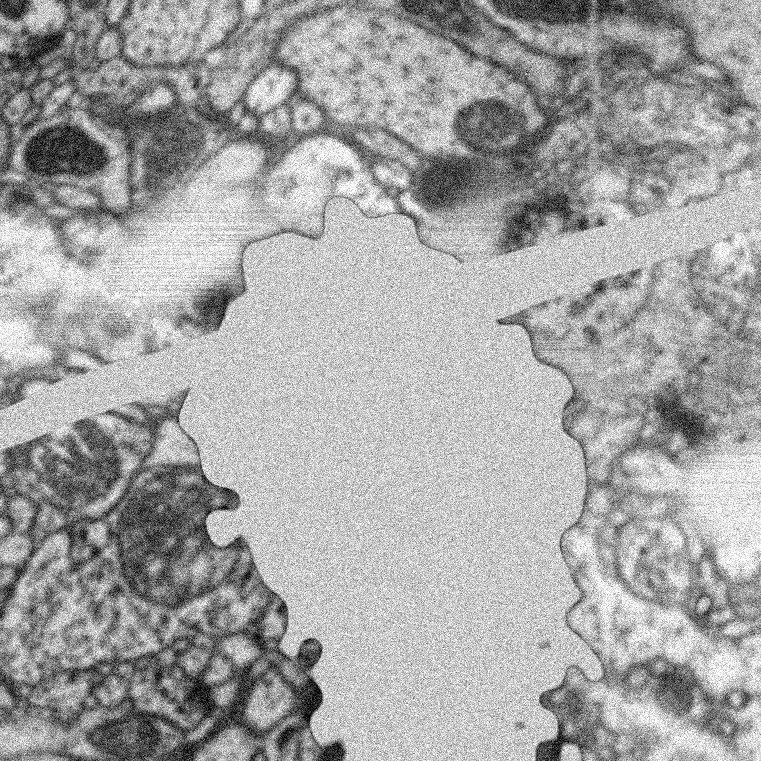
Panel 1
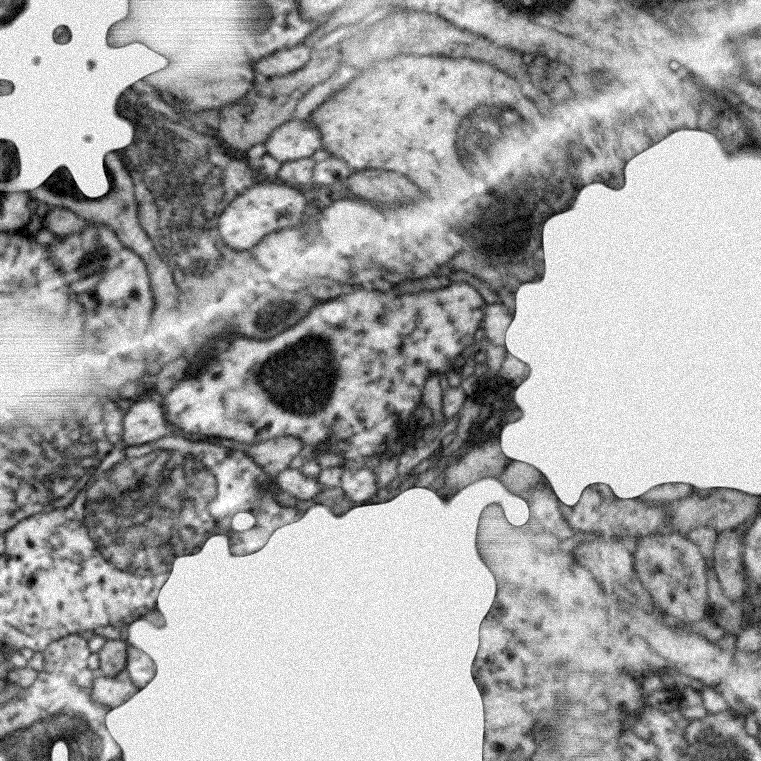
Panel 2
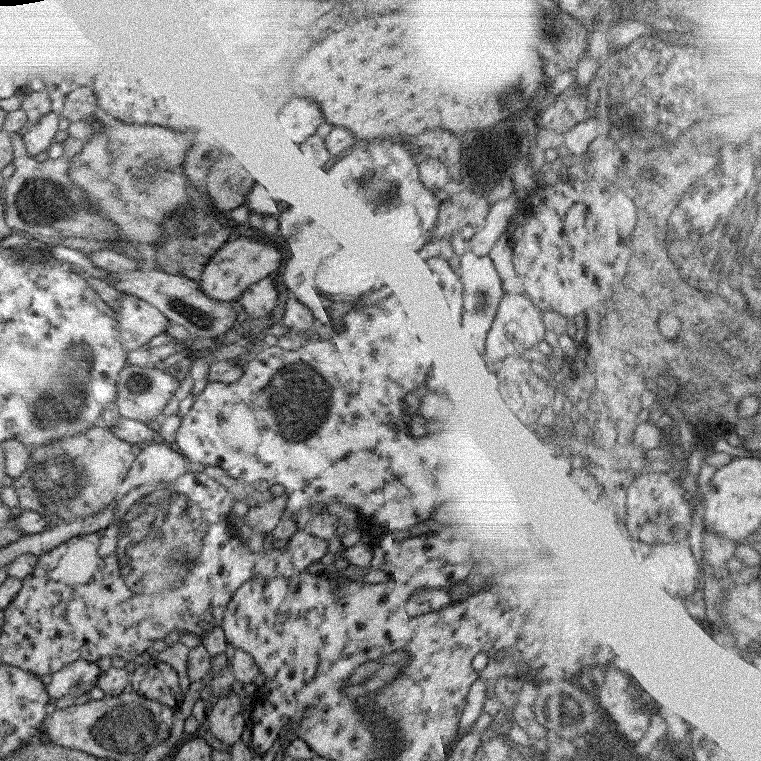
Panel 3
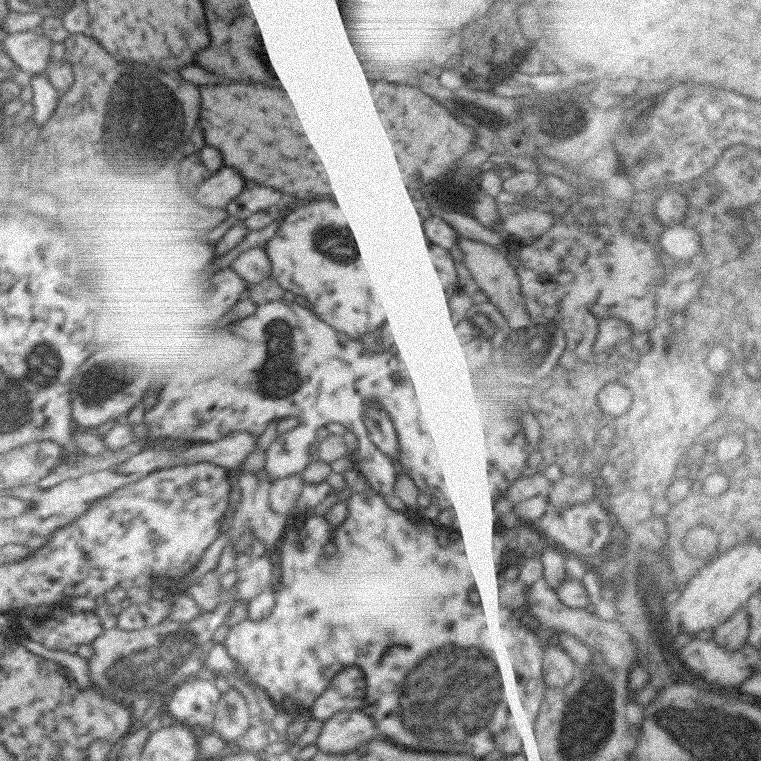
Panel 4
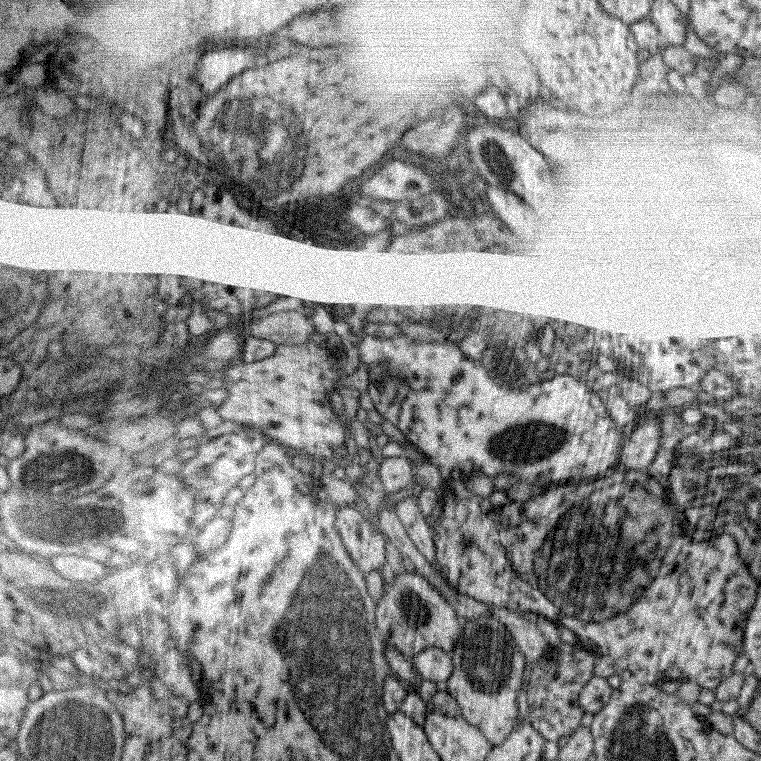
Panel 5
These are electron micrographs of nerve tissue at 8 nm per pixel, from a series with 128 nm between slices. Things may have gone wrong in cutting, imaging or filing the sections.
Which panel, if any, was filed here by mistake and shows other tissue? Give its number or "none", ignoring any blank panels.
none

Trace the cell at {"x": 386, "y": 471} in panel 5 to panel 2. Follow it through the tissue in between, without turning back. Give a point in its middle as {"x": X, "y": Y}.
{"x": 358, "y": 483}

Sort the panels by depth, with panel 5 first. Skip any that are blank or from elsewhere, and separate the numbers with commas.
5, 2, 1, 3, 4

